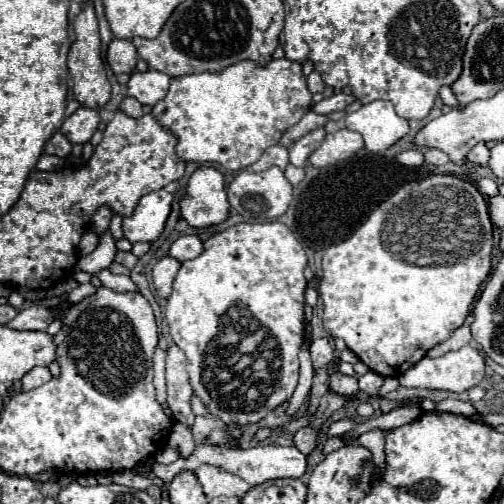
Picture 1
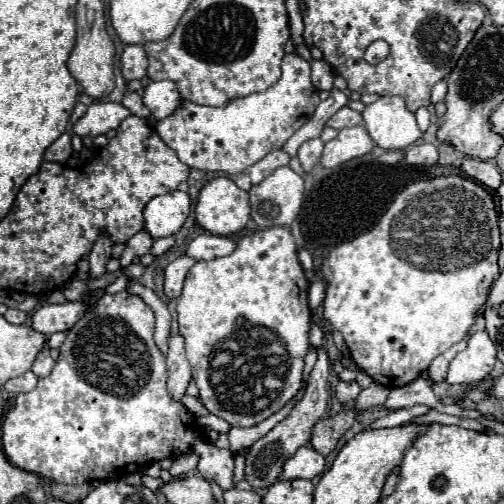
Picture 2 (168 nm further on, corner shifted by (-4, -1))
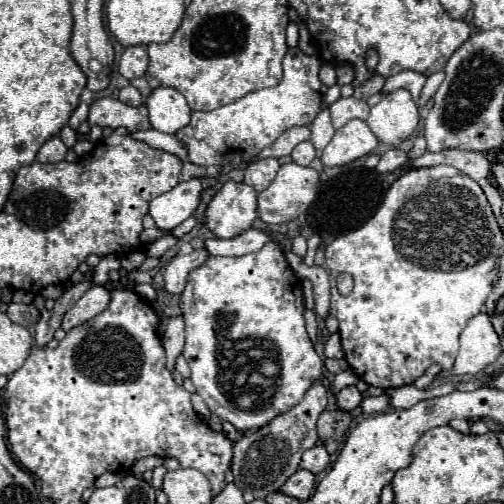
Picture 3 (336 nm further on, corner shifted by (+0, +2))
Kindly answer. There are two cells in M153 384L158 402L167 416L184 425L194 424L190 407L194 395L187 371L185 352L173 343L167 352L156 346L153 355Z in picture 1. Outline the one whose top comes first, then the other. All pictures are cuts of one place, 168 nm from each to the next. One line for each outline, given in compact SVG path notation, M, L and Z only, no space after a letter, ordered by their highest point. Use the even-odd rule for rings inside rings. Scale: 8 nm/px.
M173 343L165 357L165 382L167 384L167 406L172 417L184 425L194 424L195 414L190 407L194 395L187 371L185 352Z
M156 346L153 355L153 384L156 390L158 402L164 407L167 416L171 416L171 410L167 406L167 384L165 382L165 357L166 353L160 346Z

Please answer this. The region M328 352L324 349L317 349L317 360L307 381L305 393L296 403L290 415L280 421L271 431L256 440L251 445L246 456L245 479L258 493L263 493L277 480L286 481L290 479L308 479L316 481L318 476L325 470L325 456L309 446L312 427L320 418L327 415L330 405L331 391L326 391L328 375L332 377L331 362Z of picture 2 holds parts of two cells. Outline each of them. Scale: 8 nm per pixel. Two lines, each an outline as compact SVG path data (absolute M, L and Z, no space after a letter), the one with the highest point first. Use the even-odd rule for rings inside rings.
M317 349L317 360L310 373L309 381L307 381L305 393L296 403L290 415L283 421L280 421L271 431L256 440L251 445L250 451L246 456L245 463L245 479L252 485L258 493L263 493L278 480L278 476L282 471L282 466L286 459L292 457L296 450L300 447L307 446L310 441L312 427L320 418L327 415L330 405L331 391L326 391L326 383L328 383L328 375L332 377L331 362L329 361L328 352L324 349Z
M303 446L286 459L278 480L308 479L316 481L325 470L325 456L320 455L312 446Z

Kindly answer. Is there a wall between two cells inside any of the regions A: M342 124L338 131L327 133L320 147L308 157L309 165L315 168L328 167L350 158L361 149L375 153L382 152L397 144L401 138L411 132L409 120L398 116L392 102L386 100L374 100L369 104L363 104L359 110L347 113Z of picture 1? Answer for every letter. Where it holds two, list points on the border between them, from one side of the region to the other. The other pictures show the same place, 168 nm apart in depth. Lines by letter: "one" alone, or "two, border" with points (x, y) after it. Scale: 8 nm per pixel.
A: two, border (343, 125), (354, 129), (361, 136), (365, 148)

